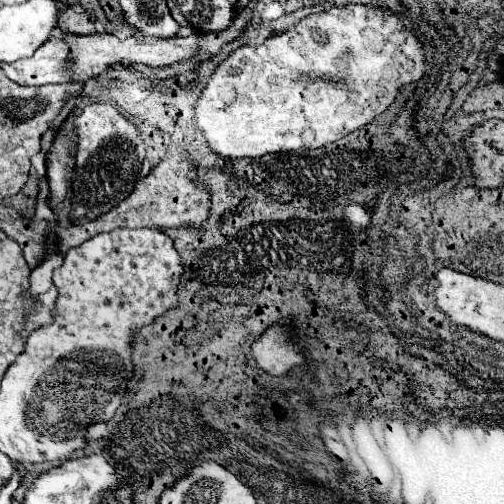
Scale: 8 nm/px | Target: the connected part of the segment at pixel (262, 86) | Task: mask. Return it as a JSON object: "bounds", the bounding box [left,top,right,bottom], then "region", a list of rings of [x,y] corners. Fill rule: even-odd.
{"bounds":[192,5,426,159],"region":[[[346,5],[346,7],[330,7],[324,9],[320,13],[308,15],[306,19],[302,19],[300,23],[296,23],[292,29],[278,33],[274,37],[268,37],[260,43],[256,43],[256,47],[252,45],[244,45],[238,47],[236,51],[232,51],[212,73],[212,77],[208,79],[208,89],[200,93],[200,97],[194,103],[194,117],[192,123],[202,131],[206,145],[212,149],[212,153],[224,157],[224,159],[240,159],[240,157],[262,157],[266,153],[282,153],[282,151],[300,151],[300,149],[316,149],[316,147],[324,147],[328,143],[338,141],[340,137],[344,137],[346,133],[360,129],[364,125],[368,125],[376,115],[380,115],[382,111],[388,109],[388,105],[394,101],[398,89],[406,83],[418,81],[424,75],[424,67],[426,67],[426,57],[420,51],[418,39],[412,37],[412,33],[398,21],[396,15],[392,15],[388,9],[380,9],[380,7],[372,7],[372,5]]]}

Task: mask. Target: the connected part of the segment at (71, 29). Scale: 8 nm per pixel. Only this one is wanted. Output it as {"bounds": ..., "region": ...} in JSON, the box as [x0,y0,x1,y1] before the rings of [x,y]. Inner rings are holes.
{"bounds":[60,7,96,35],"region":[[[70,7],[62,13],[60,29],[76,35],[90,35],[96,31],[94,27],[94,17],[90,13],[74,13]]]}

